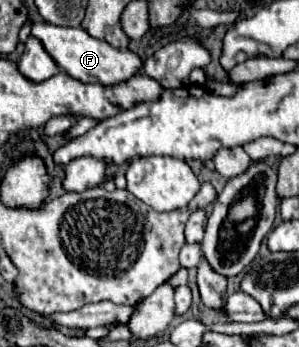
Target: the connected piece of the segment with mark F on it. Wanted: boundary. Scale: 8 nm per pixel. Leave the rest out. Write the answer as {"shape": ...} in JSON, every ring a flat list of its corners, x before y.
{"shape":[[42,21,42,23,32,23,30,35,44,45,44,49,50,53,50,57,62,71,66,71,70,77,82,83,102,83,102,85,120,83,124,79,130,79,140,67,138,55,134,55,128,49,118,51,106,41,90,37,82,27,56,27,52,23]]}

